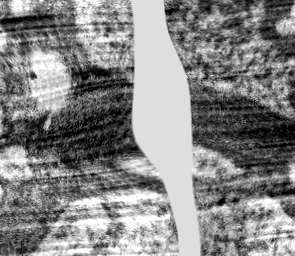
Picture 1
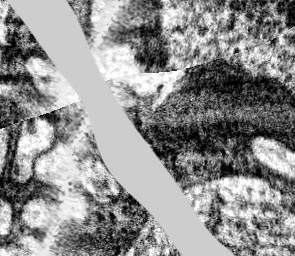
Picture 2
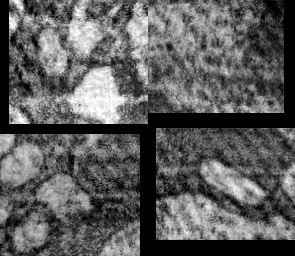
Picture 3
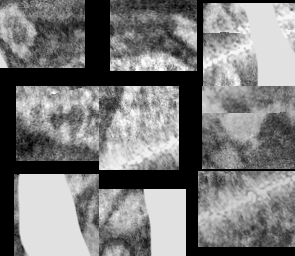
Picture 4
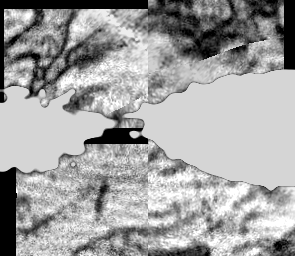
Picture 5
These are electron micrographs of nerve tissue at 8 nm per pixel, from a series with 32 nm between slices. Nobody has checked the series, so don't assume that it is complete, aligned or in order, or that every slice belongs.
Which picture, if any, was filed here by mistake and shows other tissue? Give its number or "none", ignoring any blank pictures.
5

